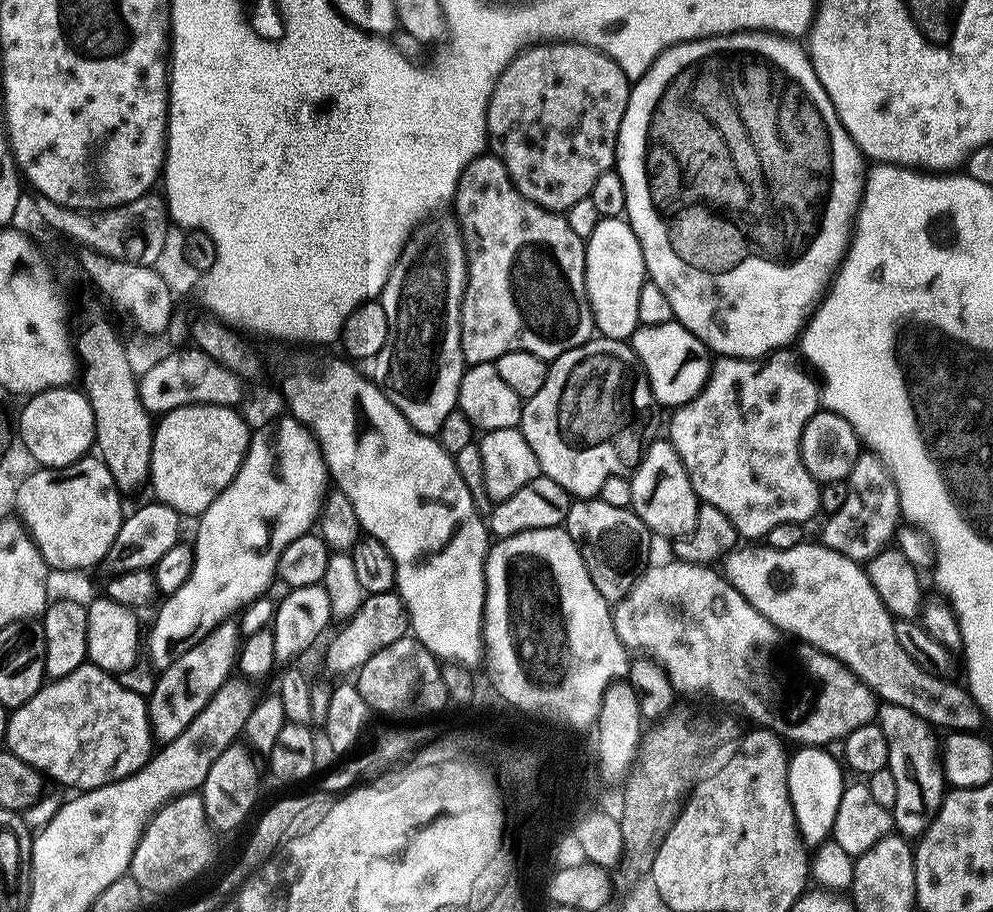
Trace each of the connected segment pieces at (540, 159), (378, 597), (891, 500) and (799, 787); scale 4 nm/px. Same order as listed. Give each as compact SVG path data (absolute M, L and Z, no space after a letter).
M536 42L519 51L513 56L512 61L504 67L504 73L498 78L498 82L492 91L492 97L488 99L488 138L487 143L491 151L506 166L508 176L516 185L520 193L548 208L552 212L567 213L574 202L582 202L594 190L594 181L606 171L609 171L616 162L616 139L622 126L622 118L626 114L628 105L628 93L630 81L628 75L618 66L618 62L611 60L606 53L599 52L597 48L589 44L577 44L575 42Z
M395 591L365 595L360 608L343 621L340 633L328 644L328 668L332 672L355 673L371 656L390 642L398 642L409 631L408 611Z
M872 450L861 451L858 462L854 462L854 470L848 476L848 493L846 503L842 505L842 510L831 513L818 536L819 543L825 548L834 550L846 558L857 562L867 562L873 556L879 555L885 548L893 543L898 529L902 524L902 513L900 510L900 494L896 488L896 479L892 476L892 471L883 457Z
M800 746L796 750L788 761L788 793L796 815L796 827L805 845L819 846L831 837L834 818L838 814L838 802L844 793L845 769L841 761L837 757L836 761L823 747Z

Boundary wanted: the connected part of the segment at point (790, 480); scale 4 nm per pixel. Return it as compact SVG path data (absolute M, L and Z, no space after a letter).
M777 350L767 358L741 358L738 356L725 356L717 359L713 363L712 371L708 374L708 380L704 383L704 388L696 397L688 404L679 405L675 409L676 412L672 416L672 421L668 424L667 439L671 440L676 452L682 458L684 468L688 471L688 477L692 483L693 490L696 491L697 497L703 503L710 506L718 506L718 510L722 510L722 514L726 514L726 518L730 518L730 522L734 522L737 533L741 537L749 536L749 541L756 542L759 538L767 537L770 530L774 530L774 526L778 526L782 522L794 522L795 524L804 524L812 515L820 512L820 490L821 485L816 483L816 479L810 474L810 470L806 470L806 466L802 462L802 454L800 453L800 439L802 438L802 430L806 426L806 422L818 410L818 384L815 379L811 380L802 369L796 365L796 360L792 356L787 356L787 351Z

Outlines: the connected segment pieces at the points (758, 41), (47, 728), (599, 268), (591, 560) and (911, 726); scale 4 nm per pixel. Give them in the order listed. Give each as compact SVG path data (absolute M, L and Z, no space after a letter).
M732 32L729 37L736 40L736 48L760 48L760 52L764 52L764 56L772 56L776 64L784 64L784 68L788 68L788 72L792 72L792 76L796 76L796 80L800 80L800 84L804 84L804 88L808 88L812 96L816 96L816 104L824 108L824 120L832 124L832 144L836 144L836 192L832 192L832 204L828 204L828 220L824 220L824 232L820 232L820 240L850 240L854 231L854 217L862 195L862 153L859 146L852 141L851 134L842 126L834 102L830 102L830 94L826 94L822 82L818 82L818 74L814 70L809 53L805 49L803 52L796 45L799 43L795 39L777 36L774 32Z
M85 662L77 666L72 673L66 674L60 679L53 679L51 682L45 683L44 687L39 688L34 694L34 698L30 698L22 707L15 709L8 717L8 735L6 737L7 751L13 752L22 762L26 762L30 767L36 769L37 772L45 777L53 776L60 784L65 784L68 788L76 788L72 790L87 790L90 788L100 788L103 784L109 783L111 780L121 780L130 774L137 772L145 762L154 755L154 727L148 718L148 706L145 697L131 687L123 688L119 684L117 677L110 672L104 672L96 664Z
M617 218L598 222L584 250L586 258L586 290L592 307L592 322L599 335L611 340L627 341L641 327L638 318L638 290L646 279L644 255L638 238L627 219Z
M599 498L573 499L572 505L568 508L566 531L570 534L572 541L578 546L578 550L582 554L582 562L586 566L590 578L605 600L615 602L632 588L633 579L641 567L640 559L648 552L650 533L648 527L642 522L642 518L638 518L631 507L619 508L618 506L610 506Z
M881 703L878 723L888 739L887 767L890 774L894 774L894 783L898 786L898 799L890 810L895 831L905 838L919 837L946 795L946 777L938 753L938 740L932 737L933 729L922 717L897 704Z

